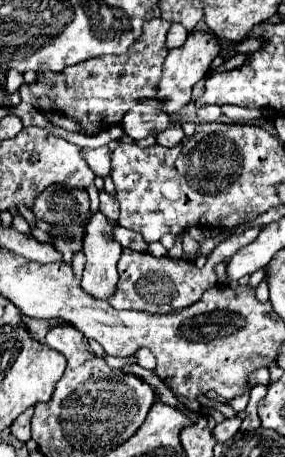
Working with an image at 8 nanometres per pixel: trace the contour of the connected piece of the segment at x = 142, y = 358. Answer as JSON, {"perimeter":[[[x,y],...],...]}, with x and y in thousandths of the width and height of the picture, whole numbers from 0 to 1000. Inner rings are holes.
{"perimeter":[[[488,764],[474,777],[481,777],[488,799],[495,799],[502,807],[530,807],[530,812],[544,812],[551,790],[544,790],[544,777],[537,777],[523,764]]]}

